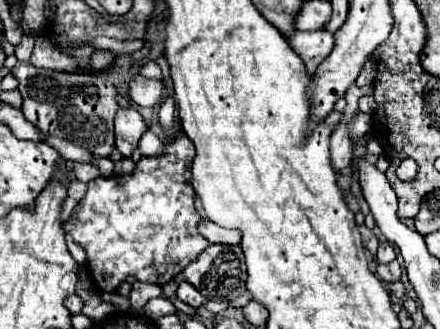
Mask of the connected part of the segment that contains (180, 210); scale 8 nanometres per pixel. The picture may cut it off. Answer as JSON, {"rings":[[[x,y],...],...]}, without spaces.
{"rings":[[[176,132],[172,140],[164,142],[162,154],[142,156],[132,174],[100,176],[88,184],[78,218],[66,222],[64,230],[86,250],[88,272],[100,290],[114,292],[128,274],[150,276],[152,258],[148,254],[164,254],[166,282],[170,282],[208,246],[198,232],[202,216],[194,208],[196,194],[190,184],[195,154],[190,138]]]}

